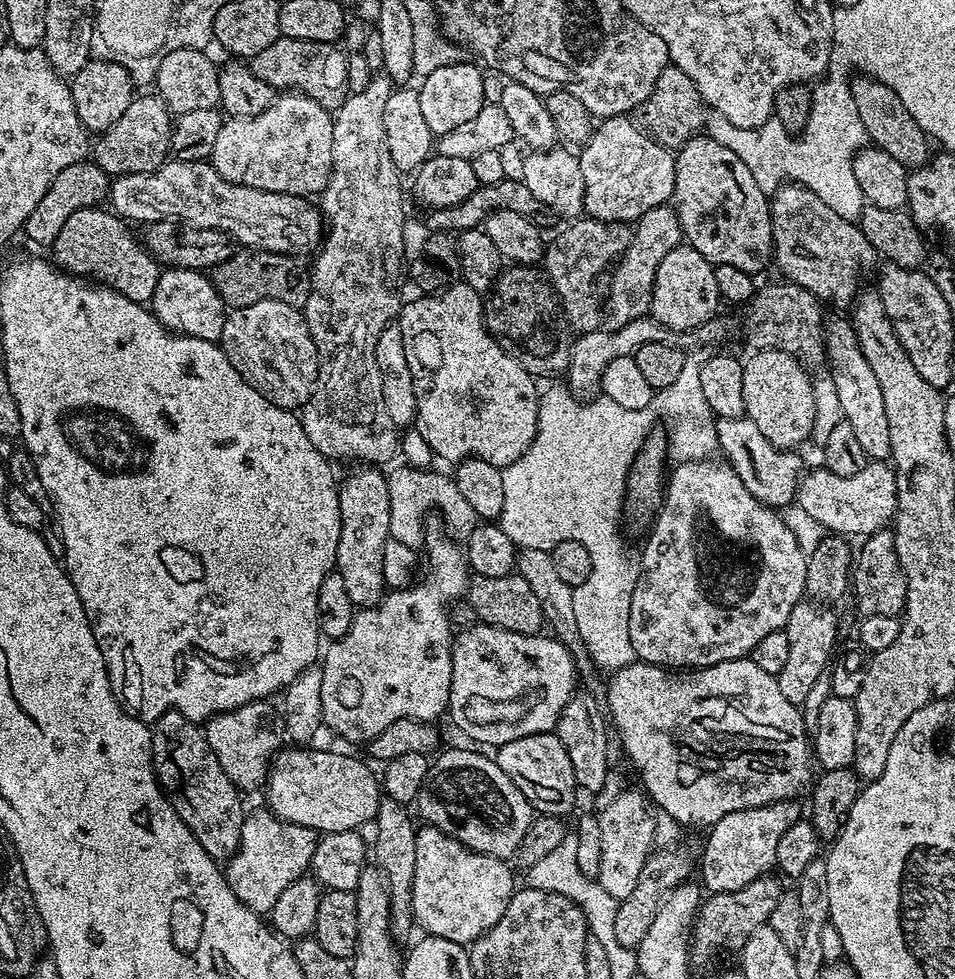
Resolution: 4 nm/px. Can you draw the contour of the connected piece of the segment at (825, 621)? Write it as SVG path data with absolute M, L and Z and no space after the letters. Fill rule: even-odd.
M801 602L790 610L788 627L783 629L786 638L790 638L790 651L786 661L786 667L782 674L775 678L779 688L786 699L797 706L802 706L806 702L806 697L810 695L810 689L814 687L814 682L822 678L829 671L837 651L836 644L836 616L833 609L828 606L821 606L815 602Z

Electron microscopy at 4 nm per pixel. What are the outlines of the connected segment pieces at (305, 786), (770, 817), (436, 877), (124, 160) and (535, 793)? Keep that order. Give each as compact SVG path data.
M288 746L276 753L266 781L268 801L266 807L280 820L289 820L298 826L313 828L318 834L355 832L363 824L375 821L382 799L382 784L356 756L343 756L340 752L323 752L317 746Z
M774 800L766 806L758 806L750 810L734 810L734 814L726 814L717 824L707 829L708 841L704 844L704 853L698 856L698 876L704 879L709 893L733 892L742 890L742 886L750 886L759 876L767 876L776 868L776 855L778 854L778 841L794 822L801 819L799 803L796 800Z
M421 827L416 833L416 861L412 887L412 919L421 933L471 946L506 914L506 906L518 883L508 869L509 861L471 852L449 833Z
M137 95L130 106L126 106L122 118L118 118L118 122L111 124L102 133L97 144L95 141L90 152L91 159L112 178L135 172L153 172L169 159L168 146L173 119L173 113L169 112L160 96Z
M555 731L530 734L526 738L499 745L495 750L494 759L502 774L506 774L506 778L510 778L518 790L522 790L539 815L567 817L578 789L574 770L570 767L570 754L566 754L566 746L562 746Z

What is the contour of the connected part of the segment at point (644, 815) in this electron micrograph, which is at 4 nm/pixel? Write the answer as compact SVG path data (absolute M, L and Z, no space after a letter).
M637 790L618 793L601 812L598 812L598 819L602 842L602 862L598 881L611 897L622 901L630 898L634 886L638 886L638 874L642 874L642 866L654 851L652 839L655 841L658 836L656 816L645 793Z

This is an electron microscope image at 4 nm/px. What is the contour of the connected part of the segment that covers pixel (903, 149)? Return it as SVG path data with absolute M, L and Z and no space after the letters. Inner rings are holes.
M856 74L851 77L851 81L854 104L858 106L858 116L862 118L869 141L875 147L886 150L890 158L898 158L898 162L902 162L906 169L921 168L923 164L927 164L930 159L930 137L922 130L922 126L918 126L918 122L914 122L902 98L898 98L898 94L890 90L890 86L878 82L873 76Z

